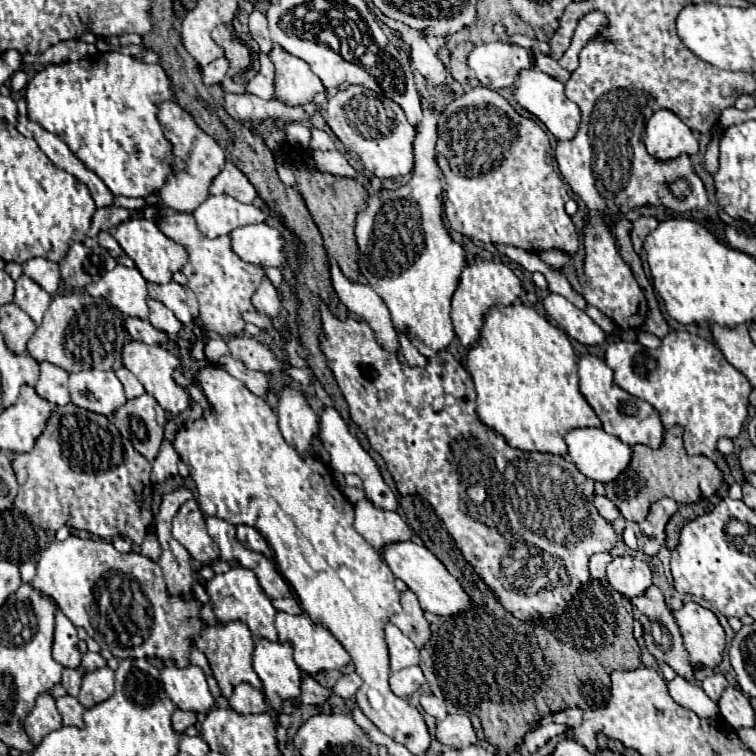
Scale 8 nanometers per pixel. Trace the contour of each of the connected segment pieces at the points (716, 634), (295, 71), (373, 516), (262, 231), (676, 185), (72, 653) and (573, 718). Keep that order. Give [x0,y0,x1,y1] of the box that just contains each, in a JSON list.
[[674,603,726,669],[270,45,324,105],[354,499,412,553],[230,223,288,267],[668,179,690,199],[52,613,82,667],[539,708,582,727]]

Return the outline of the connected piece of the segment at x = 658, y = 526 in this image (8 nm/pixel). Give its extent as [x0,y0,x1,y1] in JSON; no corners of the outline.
[624,497,678,555]

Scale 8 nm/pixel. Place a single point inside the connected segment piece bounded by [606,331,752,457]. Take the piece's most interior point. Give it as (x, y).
(687, 380)

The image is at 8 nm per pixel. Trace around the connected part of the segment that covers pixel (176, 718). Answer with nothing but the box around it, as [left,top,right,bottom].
[172,709,198,733]

